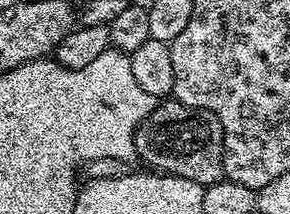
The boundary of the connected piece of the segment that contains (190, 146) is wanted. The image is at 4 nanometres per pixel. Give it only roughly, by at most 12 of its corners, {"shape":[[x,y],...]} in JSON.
{"shape":[[174,99],[135,132],[135,155],[204,187],[224,180],[217,115]]}

